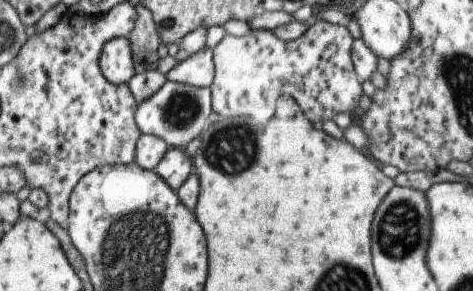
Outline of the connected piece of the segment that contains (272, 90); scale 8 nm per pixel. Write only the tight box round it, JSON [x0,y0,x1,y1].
[211,21,362,123]

